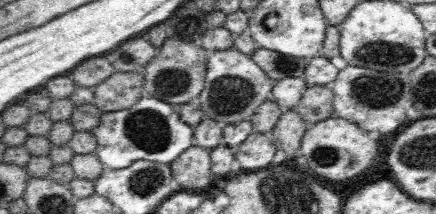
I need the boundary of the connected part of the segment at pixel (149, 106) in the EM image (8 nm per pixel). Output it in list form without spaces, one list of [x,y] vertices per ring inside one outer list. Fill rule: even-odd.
[[[143,96],[131,108],[104,112],[100,124],[92,131],[97,141],[94,154],[106,170],[127,168],[135,160],[153,160],[170,164],[193,145],[194,127],[180,120],[174,105],[157,97]]]

